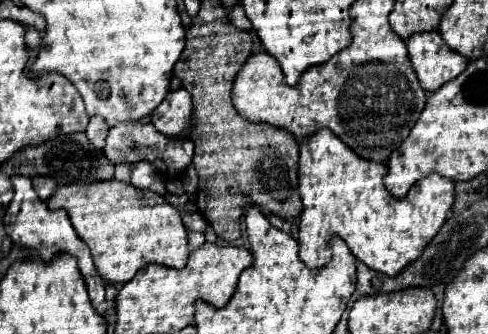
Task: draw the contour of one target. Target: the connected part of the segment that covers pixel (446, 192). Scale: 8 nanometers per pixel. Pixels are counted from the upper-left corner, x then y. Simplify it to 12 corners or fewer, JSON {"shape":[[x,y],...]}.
{"shape":[[328,128],[298,156],[300,260],[340,236],[396,276],[440,230],[454,182],[406,198]]}

